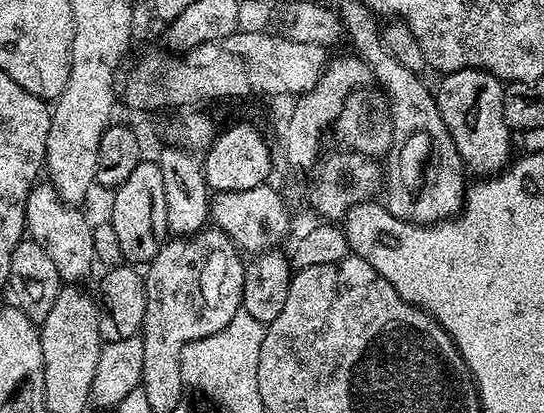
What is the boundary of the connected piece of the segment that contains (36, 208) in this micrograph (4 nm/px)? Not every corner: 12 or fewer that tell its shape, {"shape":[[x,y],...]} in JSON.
{"shape":[[42,180],[26,234],[78,284],[96,266],[94,226]]}

